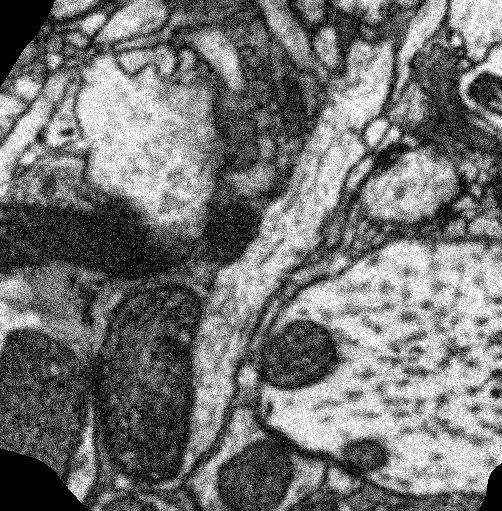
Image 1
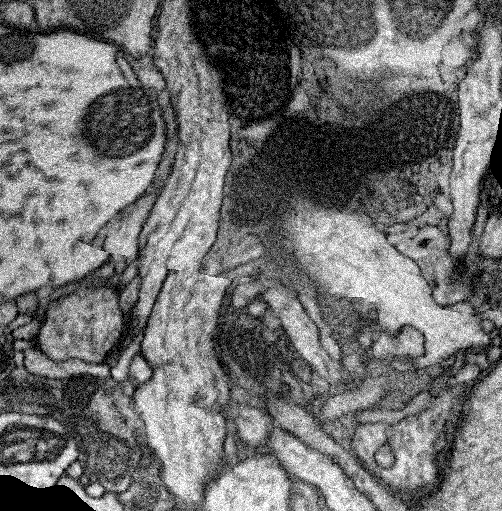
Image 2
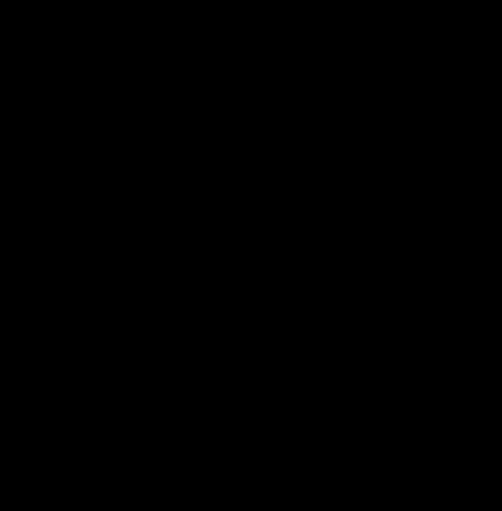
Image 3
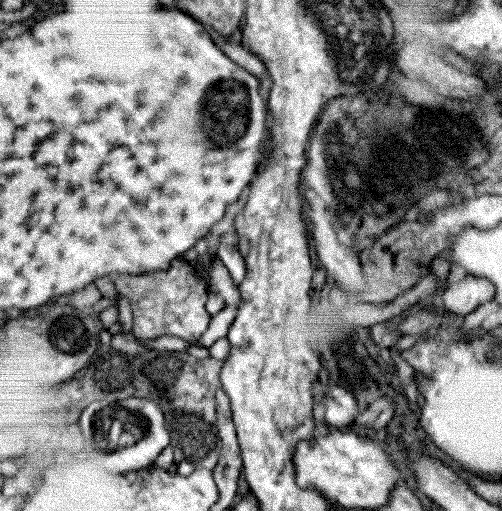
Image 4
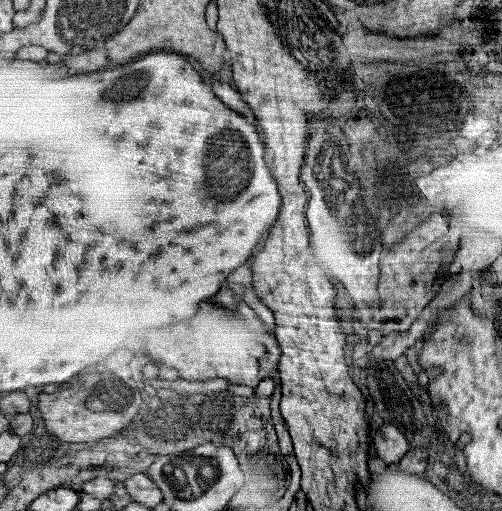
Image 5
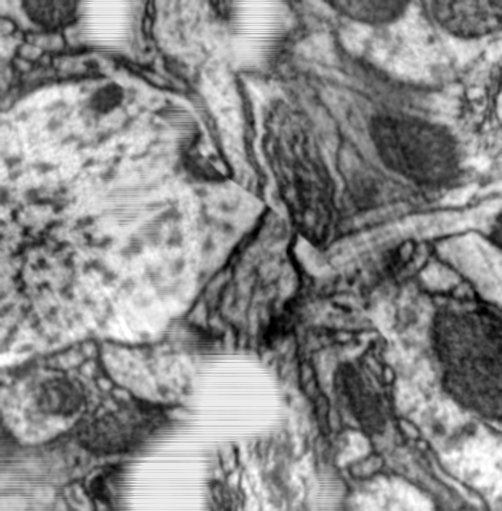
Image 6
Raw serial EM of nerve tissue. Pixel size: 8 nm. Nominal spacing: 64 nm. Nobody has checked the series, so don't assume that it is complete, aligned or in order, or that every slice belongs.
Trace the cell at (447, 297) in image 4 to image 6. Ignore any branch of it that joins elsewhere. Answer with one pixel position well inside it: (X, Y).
(436, 277)

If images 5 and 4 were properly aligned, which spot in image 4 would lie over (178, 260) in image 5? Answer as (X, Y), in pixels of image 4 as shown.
(168, 206)

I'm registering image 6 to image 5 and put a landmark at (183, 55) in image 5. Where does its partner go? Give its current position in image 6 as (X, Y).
(121, 55)

